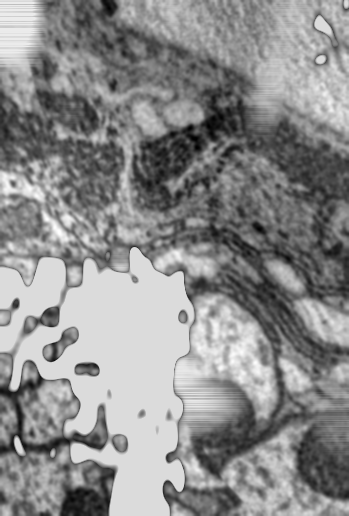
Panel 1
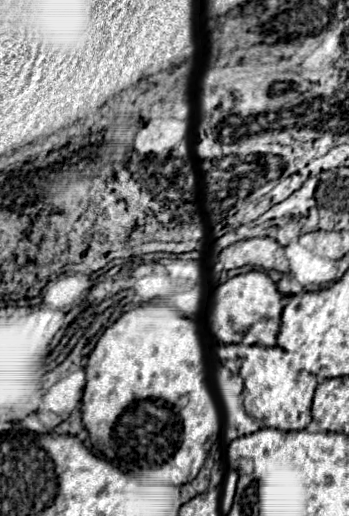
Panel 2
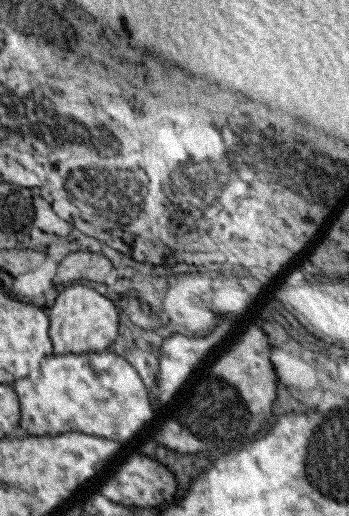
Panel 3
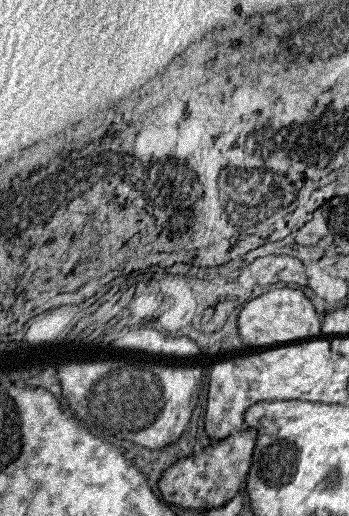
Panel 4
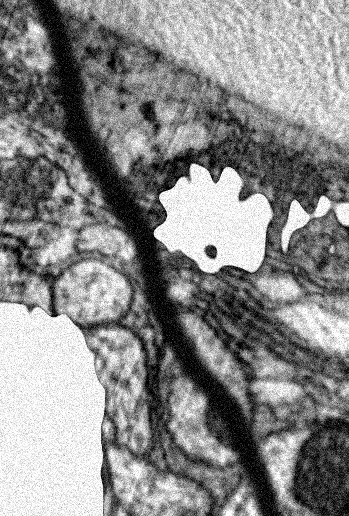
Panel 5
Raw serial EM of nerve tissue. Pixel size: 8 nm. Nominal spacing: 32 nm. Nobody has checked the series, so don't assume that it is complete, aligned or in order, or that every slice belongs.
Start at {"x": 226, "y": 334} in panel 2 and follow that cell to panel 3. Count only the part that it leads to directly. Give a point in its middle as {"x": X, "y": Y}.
{"x": 82, "y": 321}

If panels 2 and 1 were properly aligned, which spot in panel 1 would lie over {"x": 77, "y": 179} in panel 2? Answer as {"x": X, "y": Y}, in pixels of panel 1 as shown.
{"x": 267, "y": 154}

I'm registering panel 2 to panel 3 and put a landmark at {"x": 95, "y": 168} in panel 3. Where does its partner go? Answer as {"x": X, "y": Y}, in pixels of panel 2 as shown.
{"x": 245, "y": 153}

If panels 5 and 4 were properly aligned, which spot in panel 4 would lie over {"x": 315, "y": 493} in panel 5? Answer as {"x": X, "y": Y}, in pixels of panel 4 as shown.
{"x": 3, "y": 451}

